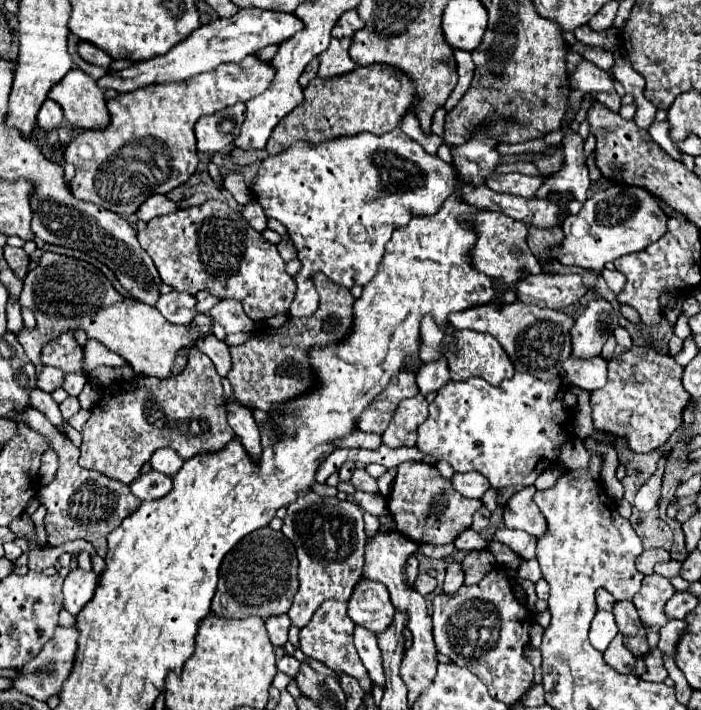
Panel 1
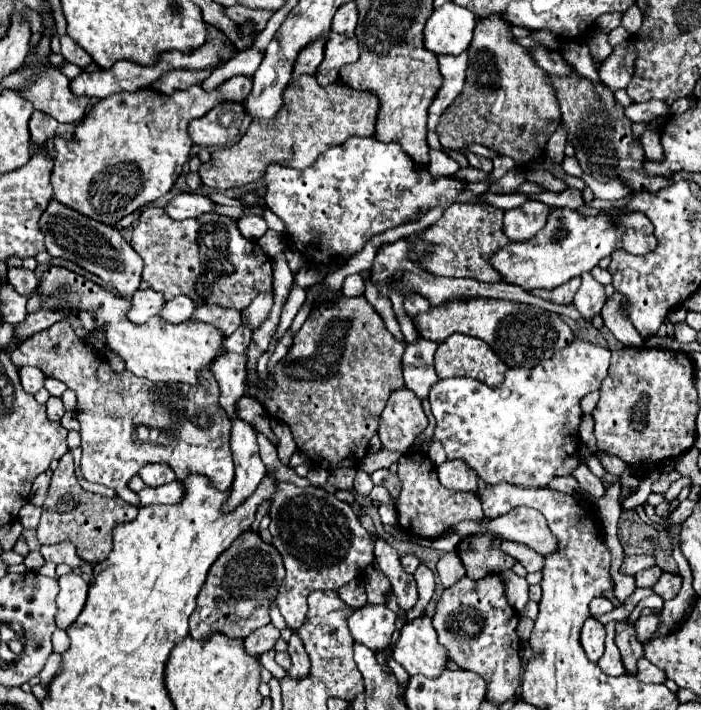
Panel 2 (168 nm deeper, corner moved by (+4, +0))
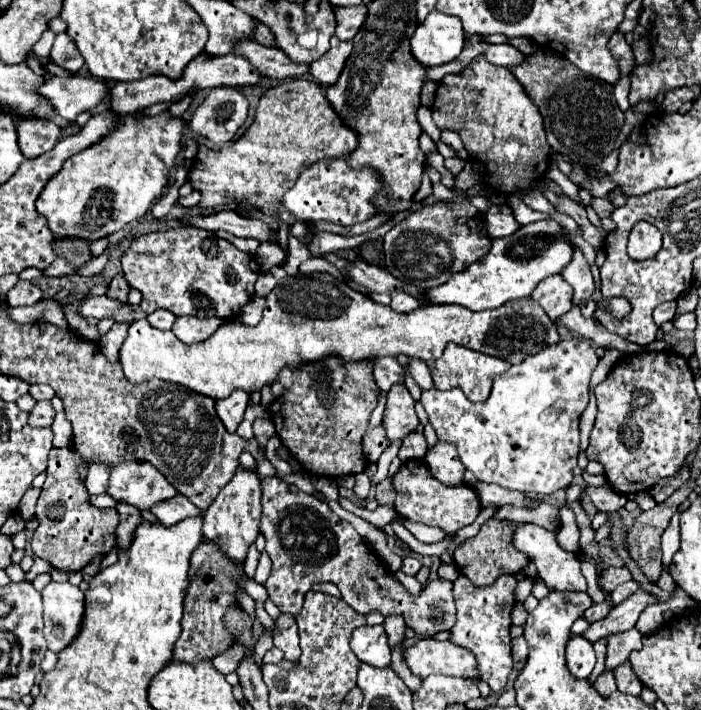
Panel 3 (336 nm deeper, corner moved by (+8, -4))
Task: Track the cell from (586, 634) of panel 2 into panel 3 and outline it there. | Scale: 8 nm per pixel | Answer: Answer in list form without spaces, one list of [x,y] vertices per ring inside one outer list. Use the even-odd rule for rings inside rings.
[[[573,636],[567,644],[567,668],[575,678],[587,678],[595,666],[593,644],[581,636]]]

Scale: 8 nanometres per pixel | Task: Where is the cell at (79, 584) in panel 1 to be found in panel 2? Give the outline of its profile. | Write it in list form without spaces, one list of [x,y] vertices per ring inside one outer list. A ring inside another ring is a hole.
[[[69,572],[59,578],[59,596],[57,596],[57,626],[67,628],[77,620],[85,606],[89,584],[75,572]]]

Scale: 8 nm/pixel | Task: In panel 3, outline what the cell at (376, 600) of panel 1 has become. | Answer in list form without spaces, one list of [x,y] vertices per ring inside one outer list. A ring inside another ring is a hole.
[[[361,626],[355,630],[351,638],[351,650],[365,664],[375,668],[391,666],[391,650],[383,626]]]

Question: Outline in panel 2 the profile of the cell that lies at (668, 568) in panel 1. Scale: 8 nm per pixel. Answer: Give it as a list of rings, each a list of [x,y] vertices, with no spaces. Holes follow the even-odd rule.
[[[651,566],[651,568],[641,570],[641,572],[635,576],[635,580],[637,580],[637,588],[653,586],[653,584],[659,580],[659,576],[661,576],[661,574],[663,574],[663,570],[661,570],[659,566]]]

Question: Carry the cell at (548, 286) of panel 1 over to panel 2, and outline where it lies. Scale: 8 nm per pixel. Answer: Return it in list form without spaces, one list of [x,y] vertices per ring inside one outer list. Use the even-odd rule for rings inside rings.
[[[571,278],[569,282],[565,282],[563,286],[557,286],[555,290],[531,290],[533,296],[539,296],[543,300],[549,300],[553,304],[571,304],[573,302],[573,296],[577,292],[581,284],[581,278]]]

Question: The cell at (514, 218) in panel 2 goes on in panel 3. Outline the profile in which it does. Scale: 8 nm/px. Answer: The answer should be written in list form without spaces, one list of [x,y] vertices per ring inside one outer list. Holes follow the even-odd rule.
[[[493,204],[485,212],[485,222],[487,222],[487,232],[491,238],[503,238],[519,230],[519,222],[513,218],[513,212],[507,204]]]

